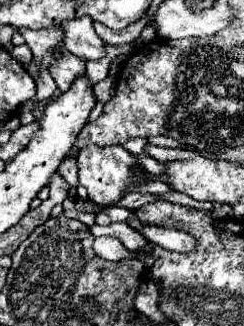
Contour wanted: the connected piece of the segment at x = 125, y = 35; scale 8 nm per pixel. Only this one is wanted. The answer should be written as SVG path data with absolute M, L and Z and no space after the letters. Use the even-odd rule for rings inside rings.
M142 20L132 22L122 30L110 30L110 28L104 28L104 24L94 24L94 28L102 36L102 40L106 40L110 44L128 44L128 42L136 40L138 34L142 32Z

